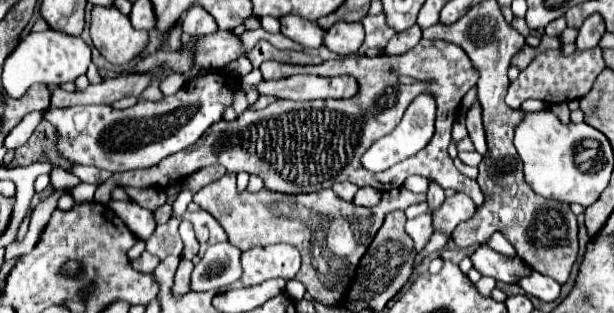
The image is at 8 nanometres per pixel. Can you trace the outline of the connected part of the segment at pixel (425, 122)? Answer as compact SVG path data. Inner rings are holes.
M420 93L414 103L416 105L416 113L404 113L400 125L388 135L388 137L382 137L380 143L374 143L360 159L362 167L368 169L370 173L380 173L384 169L390 169L392 165L396 165L398 161L406 159L406 157L412 157L416 155L422 147L428 145L428 141L432 139L434 135L434 117L436 117L436 103L434 103L434 97L430 93Z

